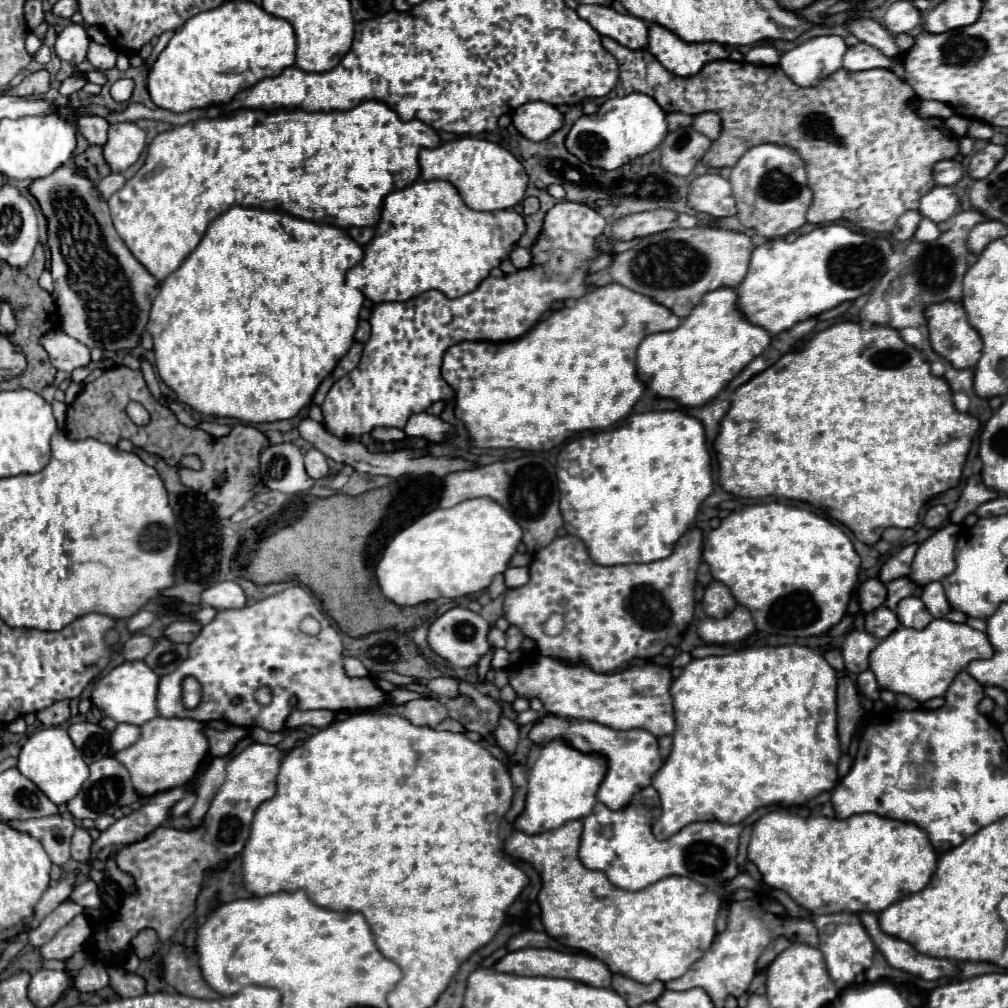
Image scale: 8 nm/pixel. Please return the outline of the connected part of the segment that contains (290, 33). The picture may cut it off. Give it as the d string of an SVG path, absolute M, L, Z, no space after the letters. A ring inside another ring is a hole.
M226 1L218 9L198 13L190 17L174 37L168 41L166 49L158 55L154 67L148 73L148 91L152 101L174 113L184 113L190 109L204 109L210 105L222 105L234 99L236 93L254 87L266 77L276 77L286 67L294 65L296 37L294 29L286 19L266 13L254 1Z

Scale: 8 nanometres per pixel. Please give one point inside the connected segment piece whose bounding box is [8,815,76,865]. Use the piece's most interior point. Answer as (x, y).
(54, 833)

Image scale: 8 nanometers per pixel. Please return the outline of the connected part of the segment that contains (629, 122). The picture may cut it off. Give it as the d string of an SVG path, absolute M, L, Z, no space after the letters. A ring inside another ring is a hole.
M630 93L626 97L608 99L598 113L582 115L566 137L566 147L580 161L600 169L618 169L636 157L654 151L668 135L666 113L662 107L644 93Z

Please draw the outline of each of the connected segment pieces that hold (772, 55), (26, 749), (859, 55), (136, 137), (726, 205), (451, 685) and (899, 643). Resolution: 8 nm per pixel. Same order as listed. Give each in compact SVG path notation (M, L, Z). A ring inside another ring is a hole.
M756 45L744 55L744 59L754 65L776 65L780 61L780 53L772 45Z
M60 727L42 729L24 743L18 757L18 771L24 777L28 777L56 805L62 805L74 799L82 783L88 779L88 765L82 761L82 755L78 753L78 749L74 749L74 743L70 741L68 733Z
M858 43L846 51L844 67L848 71L864 71L864 69L876 69L876 67L890 69L892 63L880 49L874 49L872 45L866 45L866 43Z
M114 123L104 145L104 159L112 171L126 171L134 165L146 147L146 133L134 123Z
M716 173L702 175L692 181L688 205L714 217L732 217L738 211L730 183Z
M440 677L440 679L432 679L426 683L428 691L432 691L434 695L442 695L446 699L456 699L460 697L460 691L458 691L458 681L456 679L450 679L450 677Z
M934 619L926 629L920 631L898 627L894 633L890 633L890 637L886 637L874 649L874 653L870 653L870 669L874 671L880 689L904 693L924 703L934 697L944 697L954 677L966 669L970 661L990 659L992 655L994 647L990 645L986 633L946 619Z

